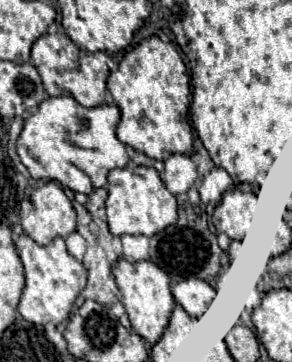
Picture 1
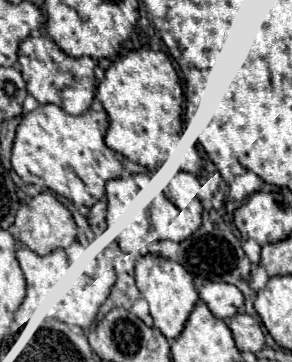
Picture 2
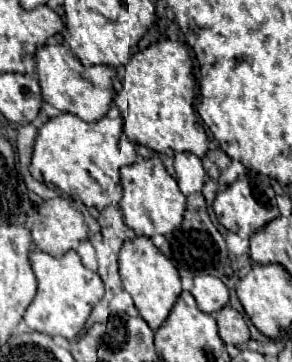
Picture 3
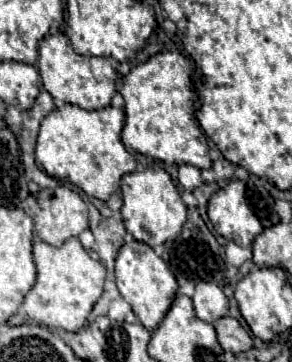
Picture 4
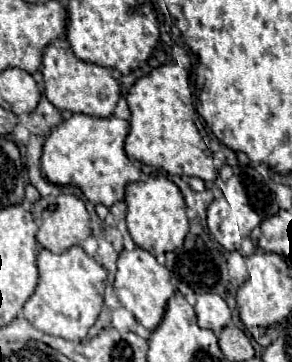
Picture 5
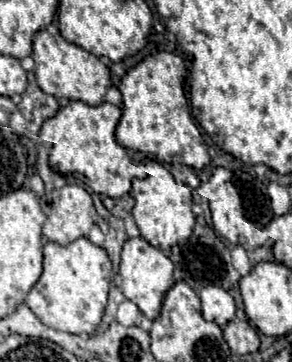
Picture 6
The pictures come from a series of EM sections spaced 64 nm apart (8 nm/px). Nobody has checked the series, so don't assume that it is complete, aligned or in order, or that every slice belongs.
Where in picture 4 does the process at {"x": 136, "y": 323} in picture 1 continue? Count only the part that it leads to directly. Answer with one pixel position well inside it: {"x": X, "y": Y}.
{"x": 142, "y": 278}

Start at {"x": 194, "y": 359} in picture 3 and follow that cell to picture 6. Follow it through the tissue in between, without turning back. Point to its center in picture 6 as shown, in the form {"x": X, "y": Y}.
{"x": 181, "y": 338}

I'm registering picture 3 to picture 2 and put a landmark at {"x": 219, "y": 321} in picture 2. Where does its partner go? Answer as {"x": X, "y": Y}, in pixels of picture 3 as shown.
{"x": 205, "y": 316}

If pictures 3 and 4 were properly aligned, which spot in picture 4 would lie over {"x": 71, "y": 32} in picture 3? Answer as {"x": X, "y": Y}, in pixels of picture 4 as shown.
{"x": 72, "y": 23}

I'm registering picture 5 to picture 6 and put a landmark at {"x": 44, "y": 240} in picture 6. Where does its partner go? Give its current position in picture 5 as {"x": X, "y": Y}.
{"x": 38, "y": 246}

